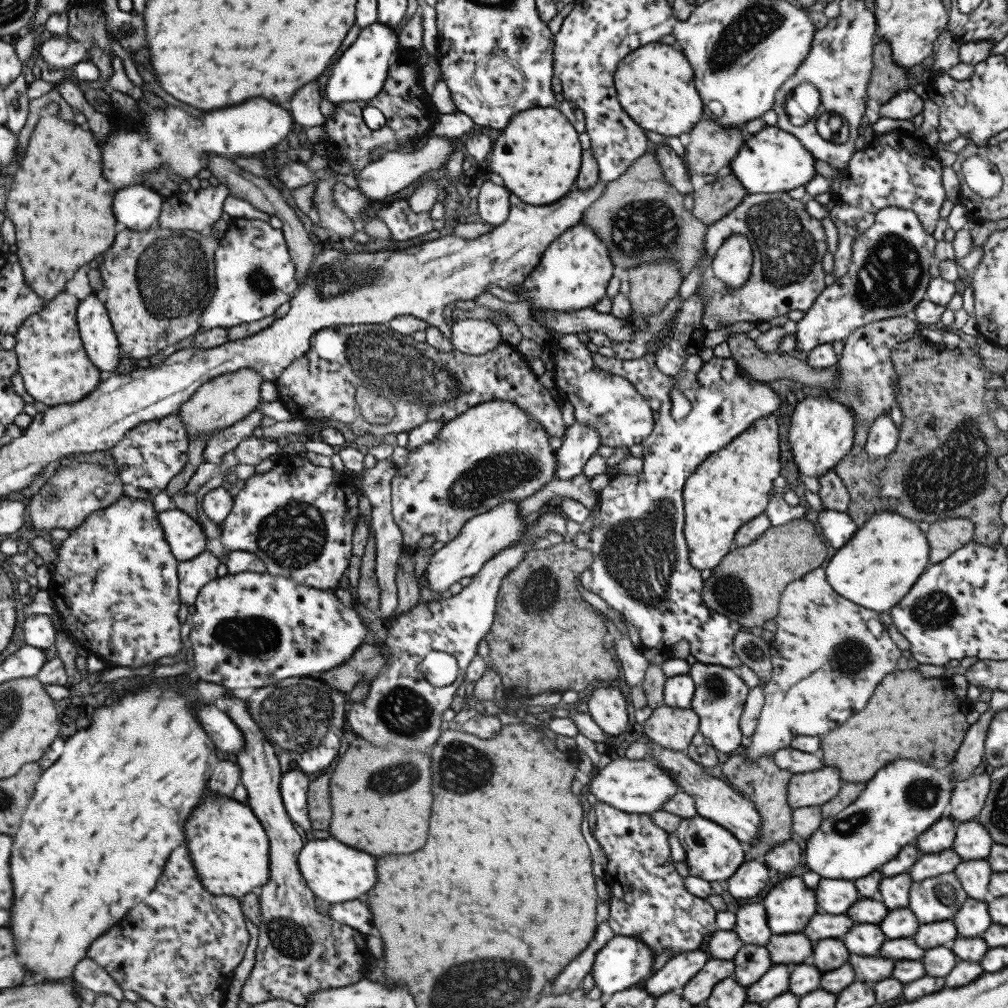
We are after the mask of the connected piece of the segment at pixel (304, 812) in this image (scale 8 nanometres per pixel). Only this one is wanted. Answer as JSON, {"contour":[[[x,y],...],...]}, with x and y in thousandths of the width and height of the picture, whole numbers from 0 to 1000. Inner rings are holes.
{"contour":[[[289,762],[280,769],[278,786],[286,810],[309,825],[309,817],[306,812],[305,786],[307,774],[305,768],[298,763]]]}

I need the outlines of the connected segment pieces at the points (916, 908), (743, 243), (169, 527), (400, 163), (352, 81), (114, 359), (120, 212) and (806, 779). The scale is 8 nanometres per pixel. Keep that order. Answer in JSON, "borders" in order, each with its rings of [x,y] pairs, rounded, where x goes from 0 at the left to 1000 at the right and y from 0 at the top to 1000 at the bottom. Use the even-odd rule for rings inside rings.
{"borders":[[[[947,865],[906,874],[902,899],[912,917],[944,912],[960,891]]],[[[737,232],[720,237],[708,253],[705,262],[708,274],[723,287],[732,288],[740,283],[747,263],[747,248]]],[[[167,505],[156,509],[171,550],[178,558],[193,555],[204,546],[205,533],[196,517],[186,508]]],[[[426,135],[423,145],[419,149],[409,151],[409,153],[397,153],[397,151],[385,151],[379,153],[373,161],[367,161],[367,164],[361,166],[351,177],[355,181],[355,188],[370,200],[379,199],[384,194],[393,192],[399,187],[415,179],[421,173],[433,172],[438,167],[438,164],[444,162],[444,155],[454,149],[450,145],[449,139],[442,135]]],[[[373,21],[361,27],[349,43],[335,58],[322,91],[325,99],[331,104],[336,101],[369,99],[376,93],[384,78],[386,66],[393,56],[396,38],[394,29]]],[[[90,289],[76,304],[76,322],[89,359],[104,374],[114,369],[121,349],[105,303]]],[[[131,184],[117,188],[111,210],[118,226],[144,229],[154,224],[165,193],[165,190],[155,189],[145,184]]],[[[818,759],[810,765],[787,768],[781,780],[781,795],[785,802],[814,800],[825,794],[837,777],[833,766],[825,762]]]]}

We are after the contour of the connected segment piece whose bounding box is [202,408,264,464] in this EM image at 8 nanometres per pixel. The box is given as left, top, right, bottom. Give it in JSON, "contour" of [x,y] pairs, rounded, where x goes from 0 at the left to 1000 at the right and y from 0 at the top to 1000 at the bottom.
{"contour":[[[254,405],[242,418],[213,429],[213,432],[205,437],[200,450],[201,457],[205,456],[210,460],[220,460],[222,451],[232,446],[239,437],[251,431],[252,425],[258,423],[261,413]]]}

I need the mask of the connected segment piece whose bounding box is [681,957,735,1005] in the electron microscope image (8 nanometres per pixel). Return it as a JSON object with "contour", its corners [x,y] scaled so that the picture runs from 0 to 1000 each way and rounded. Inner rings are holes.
{"contour":[[[703,950],[694,964],[678,980],[676,988],[687,997],[698,996],[710,976],[720,969],[727,968],[728,964],[727,952]]]}

